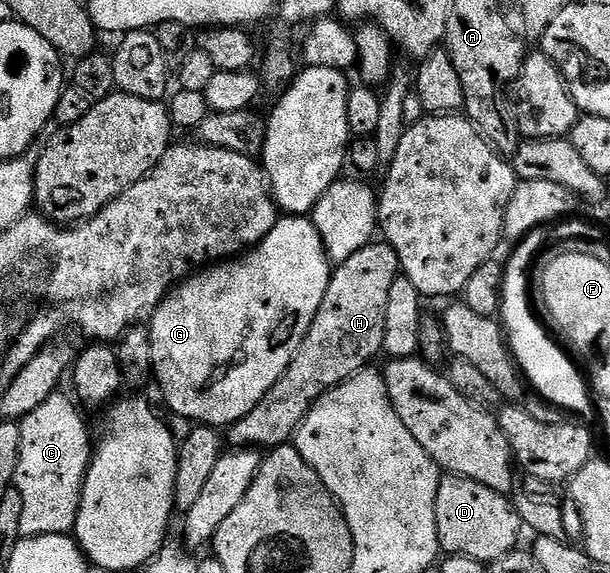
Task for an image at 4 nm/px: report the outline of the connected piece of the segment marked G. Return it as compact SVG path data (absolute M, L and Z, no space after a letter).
M281 216L278 217L275 228L271 228L269 235L248 252L232 260L202 268L176 283L170 294L161 301L159 308L148 323L155 382L161 385L161 390L165 393L165 402L173 409L172 413L185 417L194 424L204 424L216 428L228 428L243 416L247 416L247 412L251 412L251 408L255 408L255 404L259 404L259 400L263 400L263 396L267 396L267 392L277 383L279 376L283 376L283 372L287 372L295 352L299 352L299 344L303 344L303 340L315 320L315 312L319 312L319 304L323 304L323 296L329 287L330 277L331 263L325 251L325 241L319 236L312 217Z

